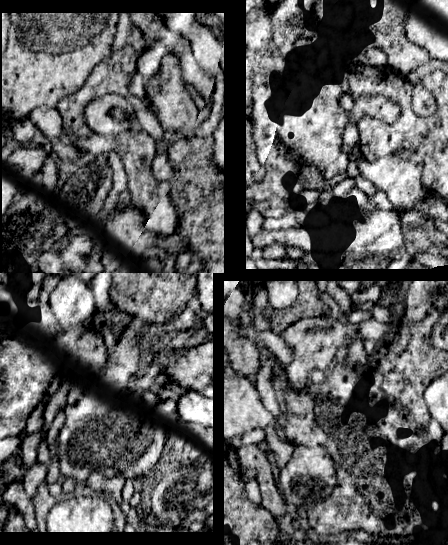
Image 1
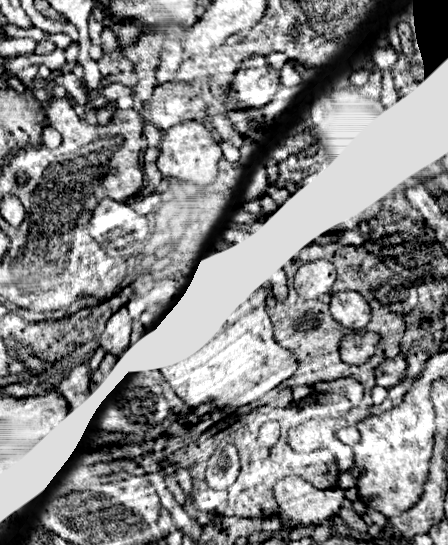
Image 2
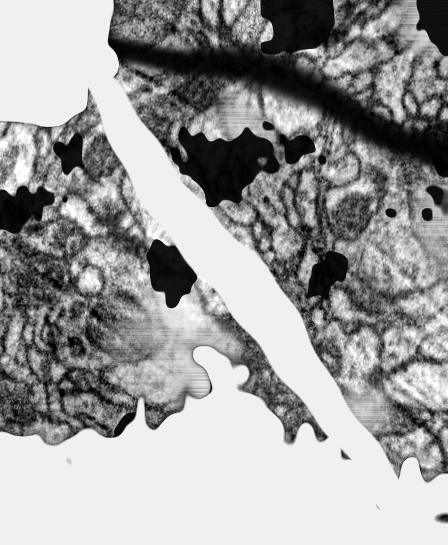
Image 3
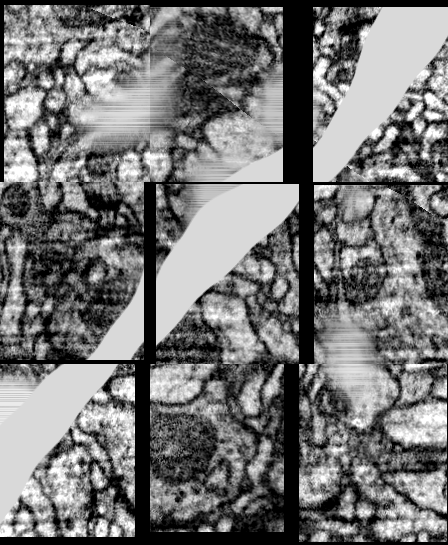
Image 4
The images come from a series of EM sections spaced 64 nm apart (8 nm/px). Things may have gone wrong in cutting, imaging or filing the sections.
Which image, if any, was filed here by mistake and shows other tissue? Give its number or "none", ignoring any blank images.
none

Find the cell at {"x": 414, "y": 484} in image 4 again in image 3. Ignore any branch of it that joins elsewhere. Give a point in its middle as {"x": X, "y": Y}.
{"x": 420, "y": 448}

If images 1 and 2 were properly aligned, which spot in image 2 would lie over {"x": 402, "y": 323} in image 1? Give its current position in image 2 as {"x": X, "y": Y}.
{"x": 9, "y": 78}

